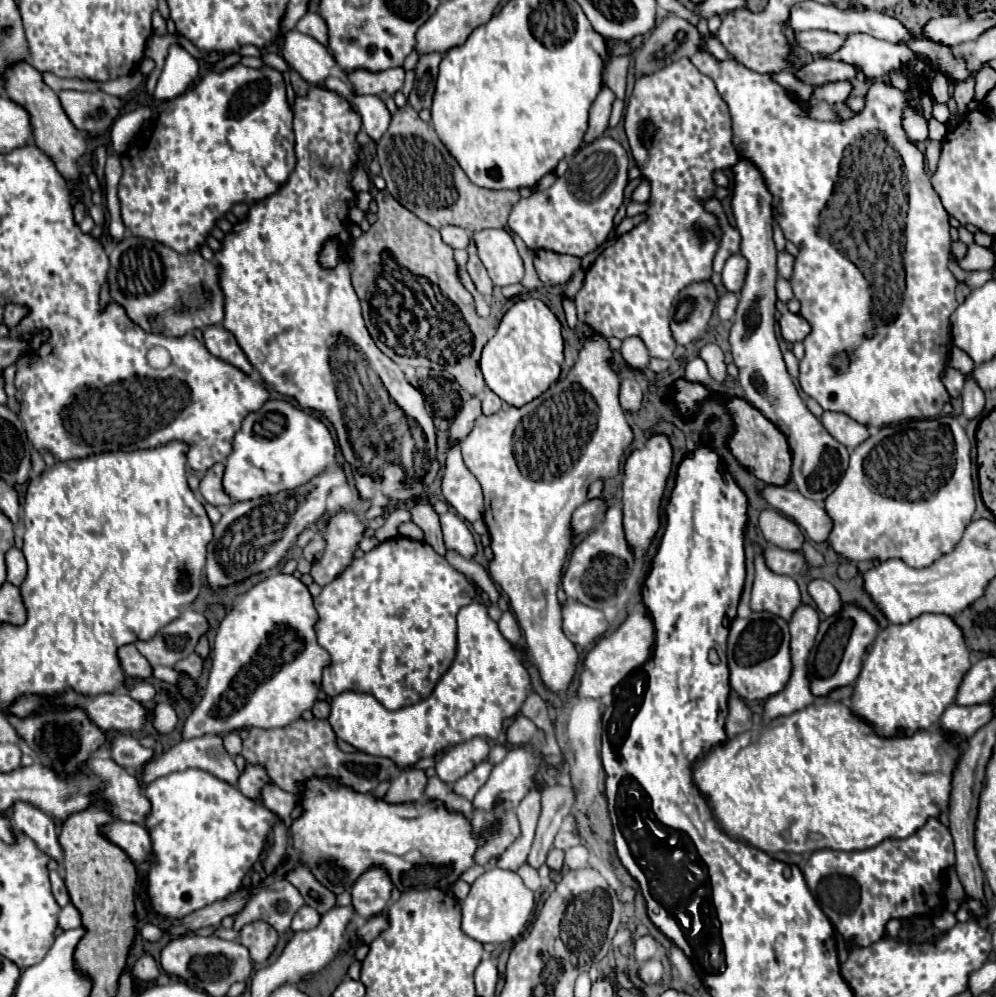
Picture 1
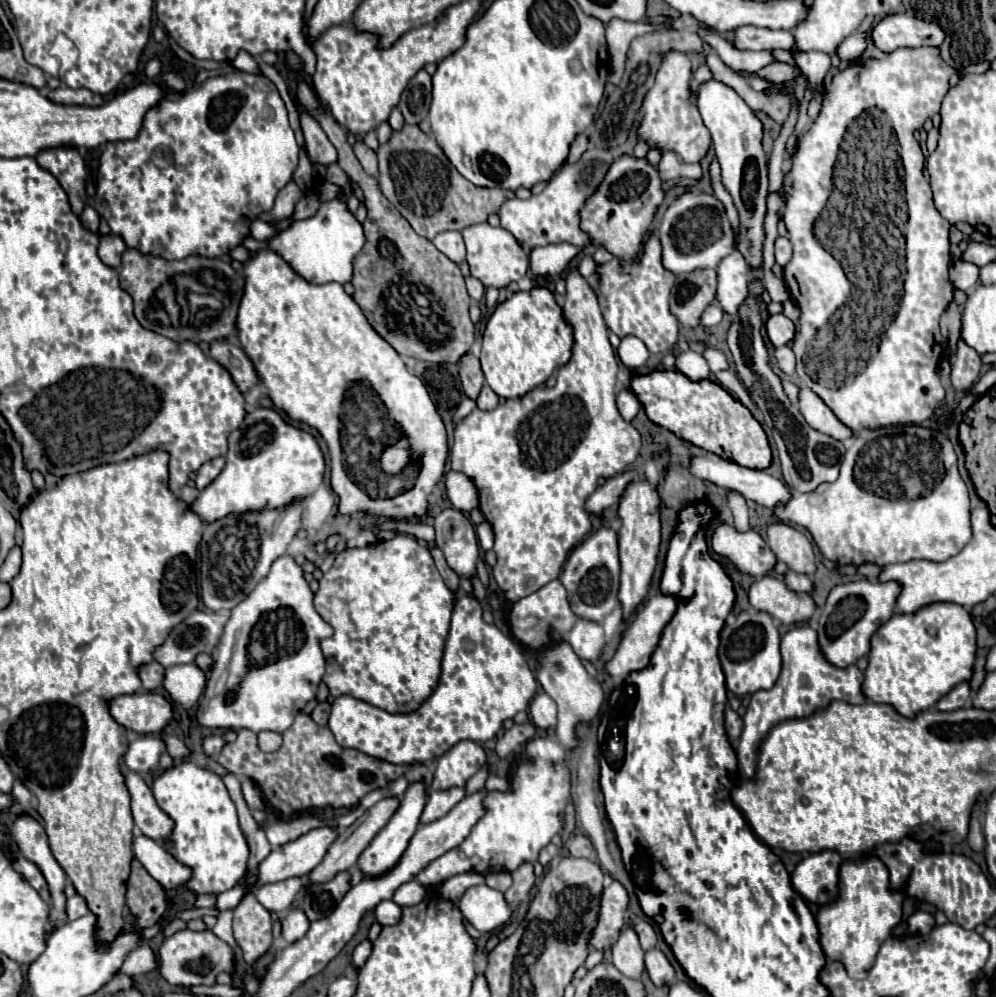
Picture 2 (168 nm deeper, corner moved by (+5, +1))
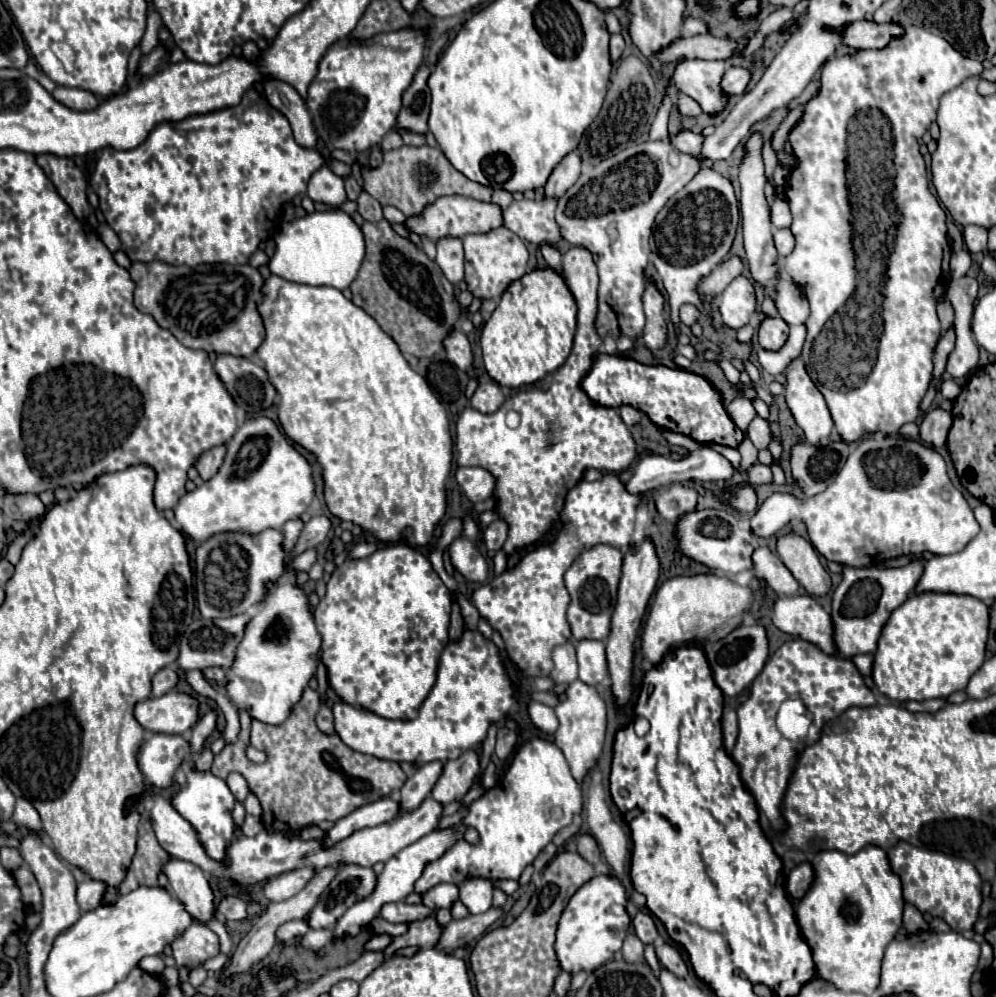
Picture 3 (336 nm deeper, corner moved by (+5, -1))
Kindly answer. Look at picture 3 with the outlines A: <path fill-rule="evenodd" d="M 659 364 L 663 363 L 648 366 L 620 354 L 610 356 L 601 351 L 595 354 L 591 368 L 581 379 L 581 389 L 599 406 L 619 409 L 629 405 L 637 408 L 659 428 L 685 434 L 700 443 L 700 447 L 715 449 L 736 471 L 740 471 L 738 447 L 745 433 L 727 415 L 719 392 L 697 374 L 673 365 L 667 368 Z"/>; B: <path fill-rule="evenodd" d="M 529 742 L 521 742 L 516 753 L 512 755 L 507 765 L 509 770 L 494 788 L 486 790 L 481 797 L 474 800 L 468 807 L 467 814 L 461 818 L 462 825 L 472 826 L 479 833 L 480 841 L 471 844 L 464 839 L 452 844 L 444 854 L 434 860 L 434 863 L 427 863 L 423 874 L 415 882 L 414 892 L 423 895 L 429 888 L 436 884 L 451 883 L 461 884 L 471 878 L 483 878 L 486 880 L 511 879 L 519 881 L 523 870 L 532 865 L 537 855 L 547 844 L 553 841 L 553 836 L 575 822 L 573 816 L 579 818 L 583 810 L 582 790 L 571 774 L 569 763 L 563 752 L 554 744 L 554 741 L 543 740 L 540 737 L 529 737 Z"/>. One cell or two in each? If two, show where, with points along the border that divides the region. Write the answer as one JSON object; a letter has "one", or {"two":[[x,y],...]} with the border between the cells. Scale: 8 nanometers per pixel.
{"A":{"two":[[700,444],[714,441],[737,449]]},"B":"one"}

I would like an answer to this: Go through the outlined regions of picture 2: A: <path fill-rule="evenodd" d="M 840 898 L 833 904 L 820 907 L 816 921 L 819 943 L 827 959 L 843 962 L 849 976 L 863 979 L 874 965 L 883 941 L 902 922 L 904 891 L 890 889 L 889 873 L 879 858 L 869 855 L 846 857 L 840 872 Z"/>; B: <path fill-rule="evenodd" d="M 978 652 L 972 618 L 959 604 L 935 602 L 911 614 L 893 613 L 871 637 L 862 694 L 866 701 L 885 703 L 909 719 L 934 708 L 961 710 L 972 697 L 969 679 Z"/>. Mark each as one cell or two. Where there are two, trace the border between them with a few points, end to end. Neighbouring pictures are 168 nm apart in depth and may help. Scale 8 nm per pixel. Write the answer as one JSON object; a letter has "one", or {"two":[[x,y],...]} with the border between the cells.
{"A":"one","B":{"two":[[968,680],[964,679],[956,684],[935,703],[935,707]]}}

